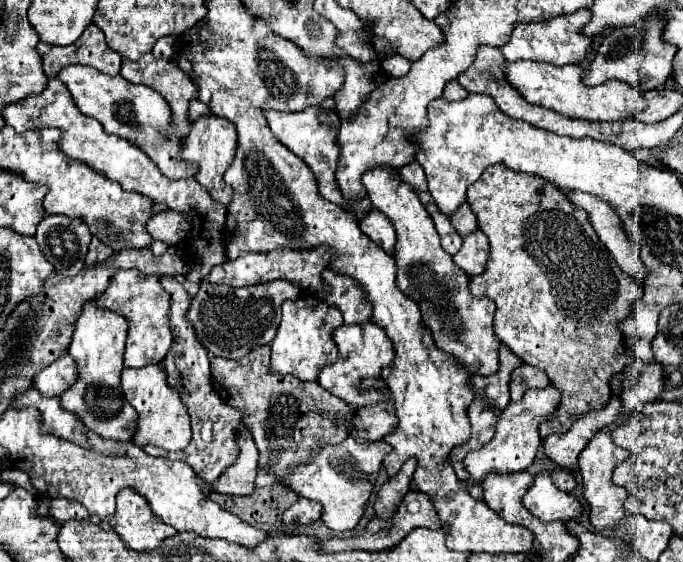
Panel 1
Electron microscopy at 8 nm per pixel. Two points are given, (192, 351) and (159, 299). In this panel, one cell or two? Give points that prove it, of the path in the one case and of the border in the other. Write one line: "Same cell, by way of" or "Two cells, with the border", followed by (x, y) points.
Two cells, with the border (158, 276), (158, 279), (160, 280), (162, 287), (171, 295), (169, 320), (173, 337), (171, 349), (168, 351), (166, 358), (161, 362), (161, 365)

